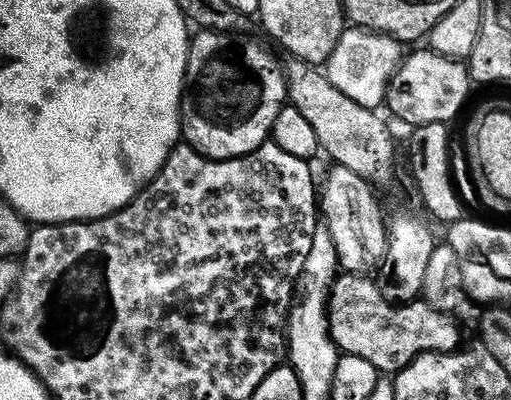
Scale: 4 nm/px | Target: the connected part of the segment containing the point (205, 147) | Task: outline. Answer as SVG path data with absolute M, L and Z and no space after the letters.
M196 29L190 35L187 43L187 63L185 64L185 76L183 77L183 95L179 97L179 121L181 123L181 134L186 145L199 150L207 158L240 158L243 154L253 152L262 144L268 141L273 120L277 120L277 112L288 101L286 80L283 75L283 67L280 59L277 60L259 42L254 42L251 36L236 36L233 33L221 31Z

